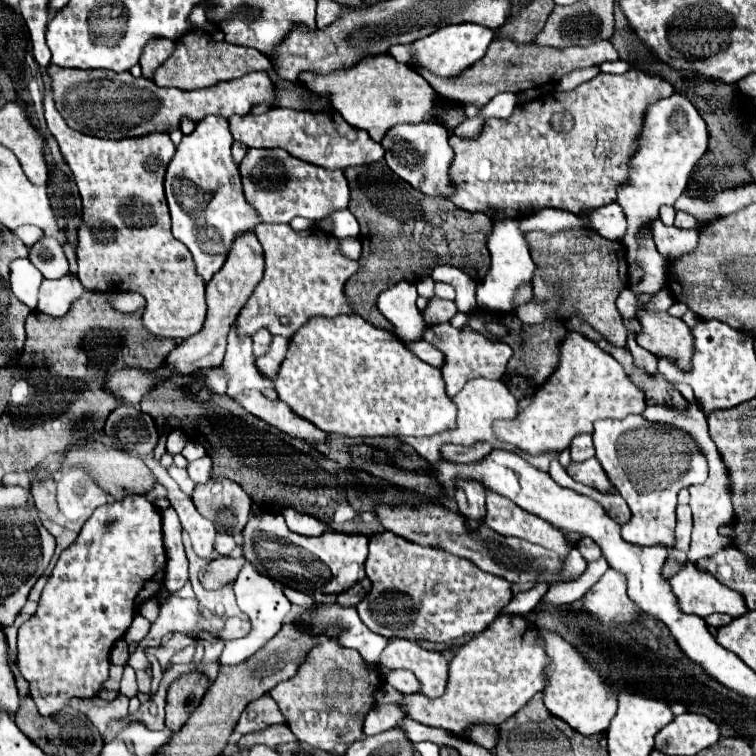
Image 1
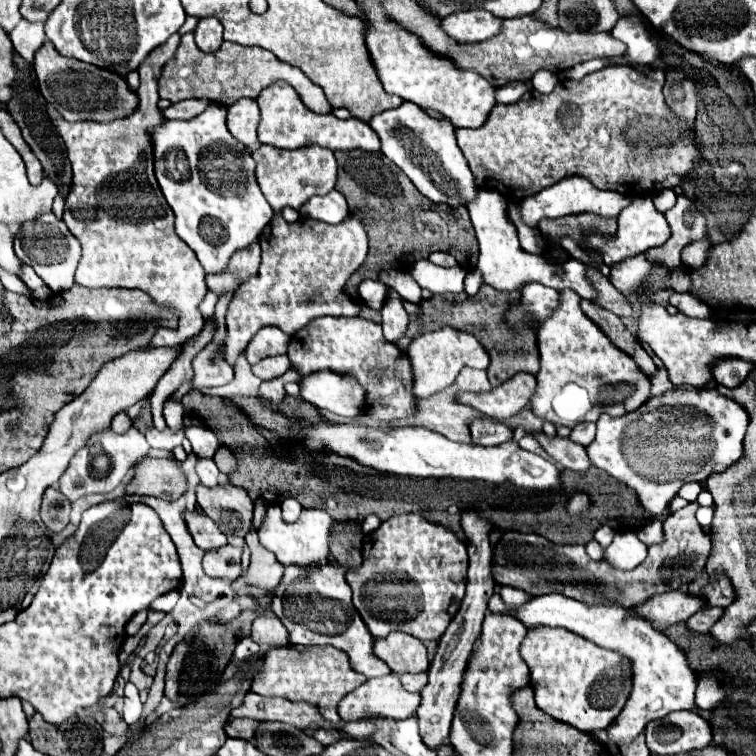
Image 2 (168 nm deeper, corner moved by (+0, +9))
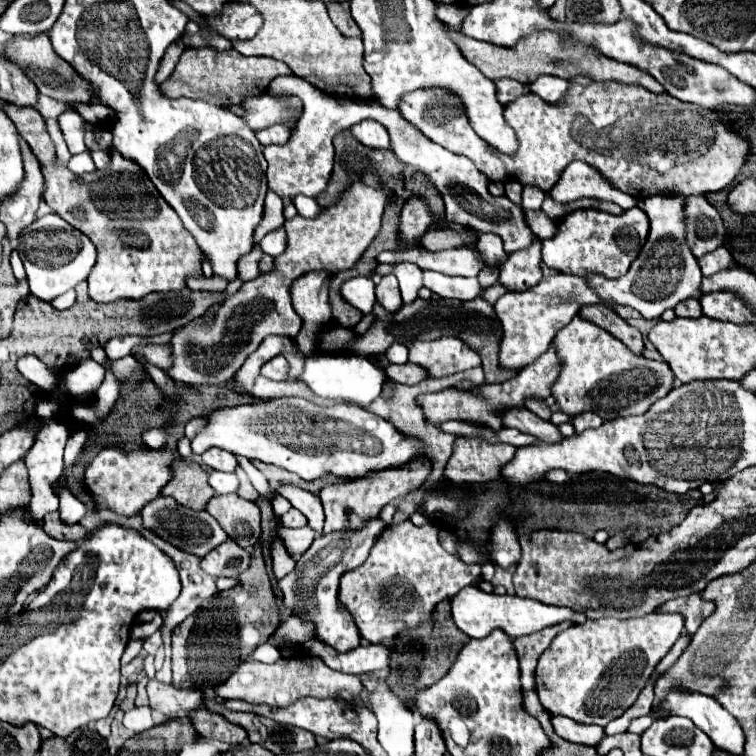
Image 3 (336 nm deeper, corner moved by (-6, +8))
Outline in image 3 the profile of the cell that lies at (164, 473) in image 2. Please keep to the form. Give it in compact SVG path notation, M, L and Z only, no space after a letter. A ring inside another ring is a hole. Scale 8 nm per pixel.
M176 459L172 461L174 479L162 489L162 495L174 497L180 505L190 509L204 509L208 499L216 495L208 485L208 471L204 471L194 461Z

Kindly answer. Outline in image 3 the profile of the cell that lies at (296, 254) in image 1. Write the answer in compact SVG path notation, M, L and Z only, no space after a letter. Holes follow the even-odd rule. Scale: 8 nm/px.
M354 183L352 191L348 191L340 203L324 209L320 219L304 219L300 215L288 219L284 223L288 243L284 253L274 257L272 271L260 273L256 279L244 283L236 295L226 299L216 313L214 325L200 327L200 321L192 321L176 331L170 341L174 347L174 365L168 371L168 377L178 383L218 385L236 375L246 357L258 349L266 335L286 335L294 339L304 321L292 307L292 283L310 271L326 271L336 275L352 269L378 235L384 207L384 191Z

